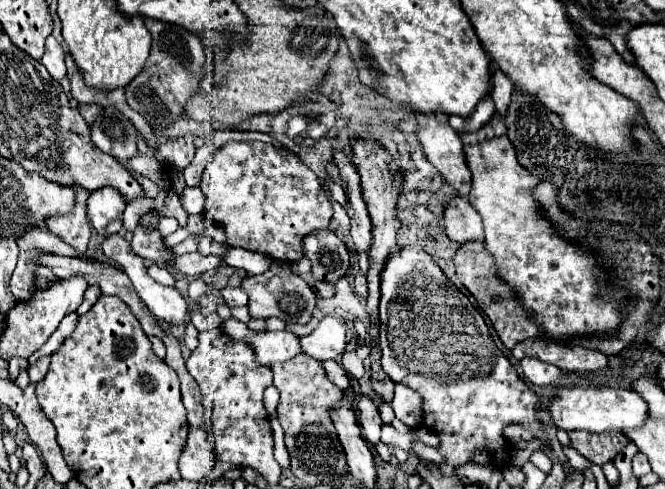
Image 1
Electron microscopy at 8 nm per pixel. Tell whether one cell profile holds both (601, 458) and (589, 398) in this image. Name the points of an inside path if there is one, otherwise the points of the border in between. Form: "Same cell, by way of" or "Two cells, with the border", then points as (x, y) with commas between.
Two cells, with the border (568, 433), (580, 430), (590, 431), (590, 434), (602, 434), (602, 432), (612, 430), (624, 433)

